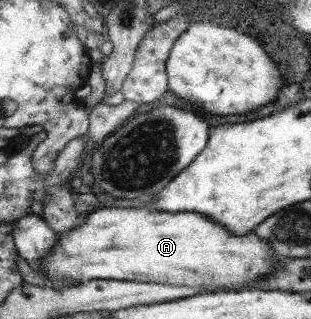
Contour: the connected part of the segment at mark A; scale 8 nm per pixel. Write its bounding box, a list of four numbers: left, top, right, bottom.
[39,206,278,289]

